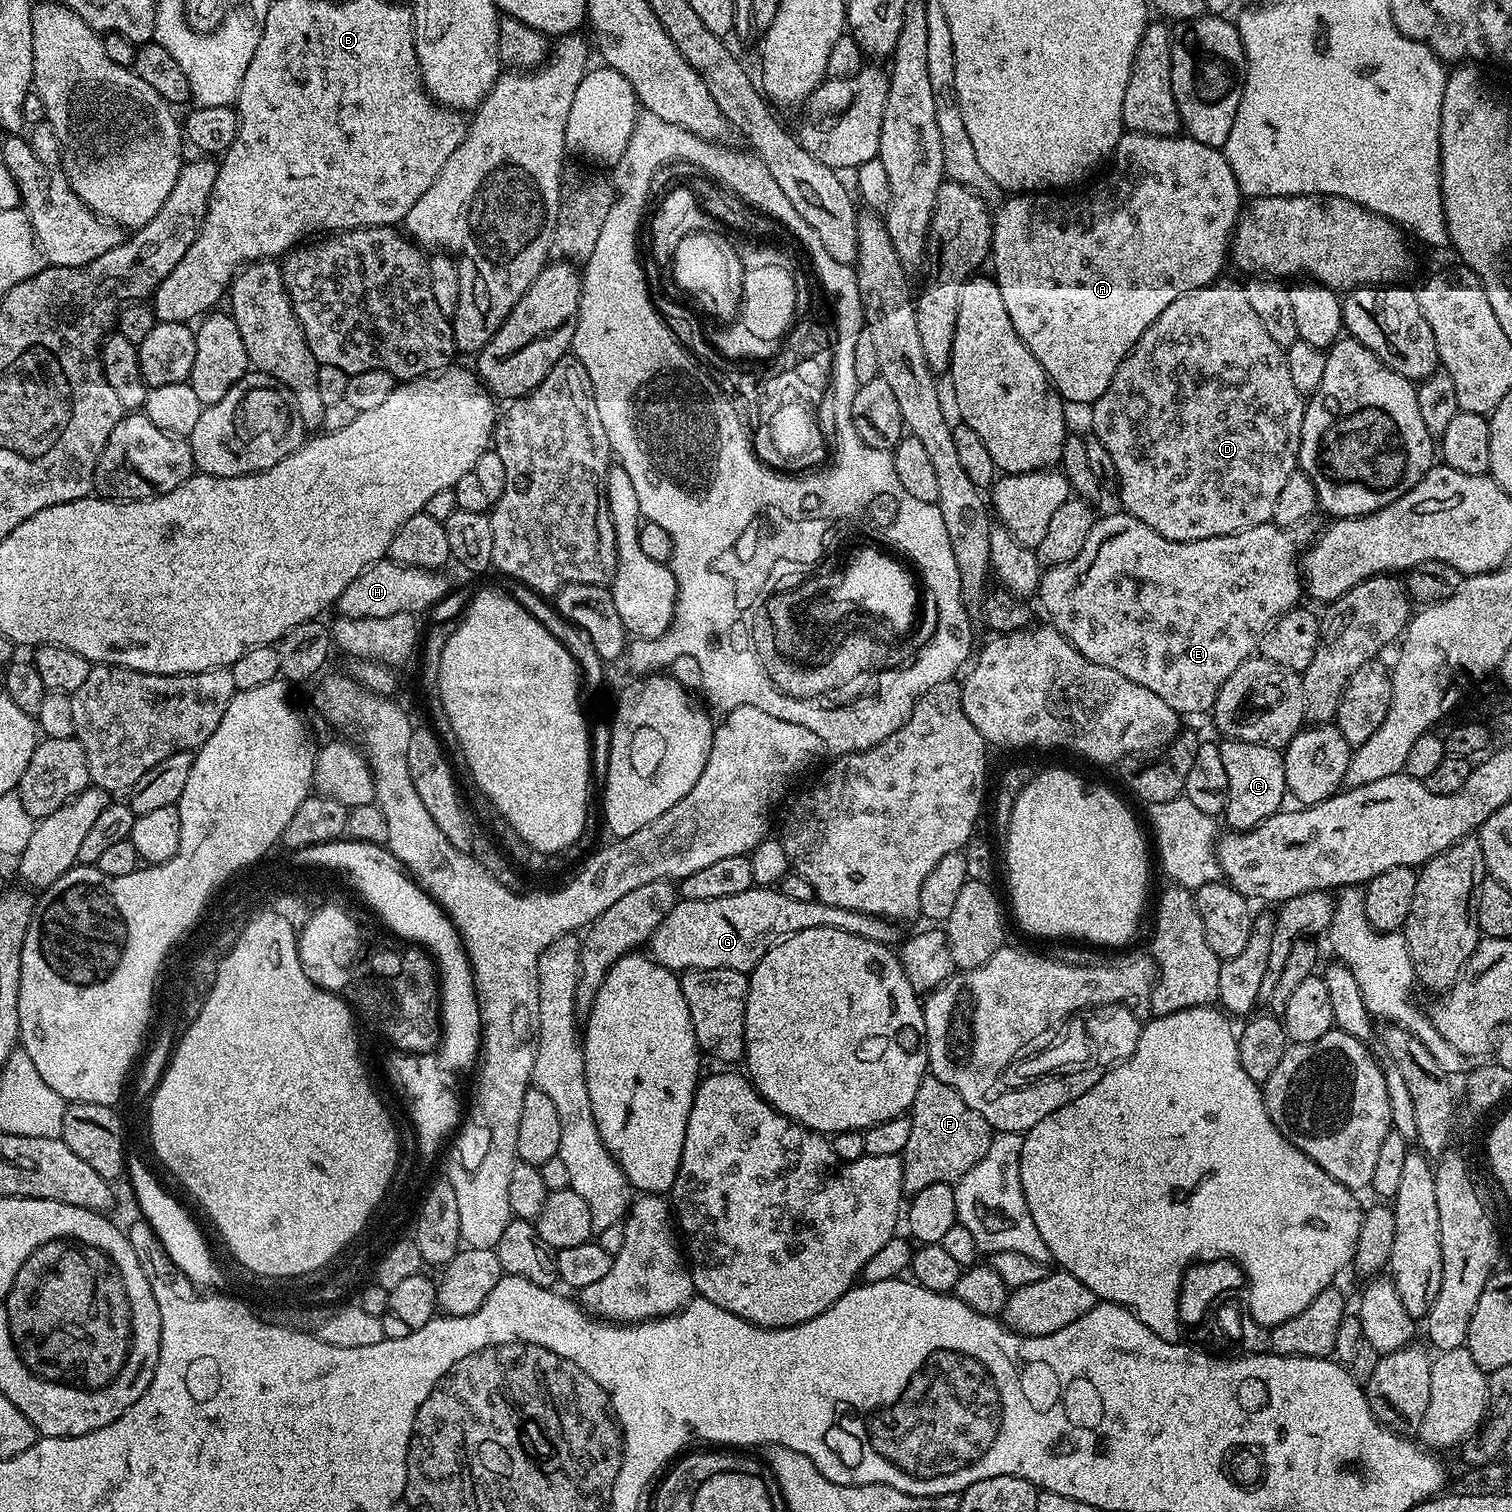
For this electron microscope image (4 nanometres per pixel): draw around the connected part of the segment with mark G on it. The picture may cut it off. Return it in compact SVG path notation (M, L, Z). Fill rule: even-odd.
M753 886L742 894L730 894L730 898L677 899L651 936L650 955L677 974L690 968L729 968L748 974L774 945L795 932L815 928L846 930L889 946L901 939L899 927L882 916L830 906L817 899L802 902L786 898L772 886Z

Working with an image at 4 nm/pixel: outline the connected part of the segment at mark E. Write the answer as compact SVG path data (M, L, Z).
M1117 510L1113 516L1104 516L1095 521L1086 538L1086 546L1078 550L1078 554L1070 562L1051 565L1041 575L1038 601L1049 616L1051 627L1057 628L1083 656L1090 658L1090 662L1098 662L1102 666L1110 666L1110 670L1118 670L1130 678L1130 682L1138 682L1138 686L1146 686L1146 690L1154 690L1166 706L1173 708L1177 714L1184 712L1211 713L1214 702L1218 698L1218 690L1242 662L1246 662L1260 647L1260 639L1284 612L1297 607L1302 596L1302 547L1300 548L1299 531L1291 528L1280 528L1277 524L1259 524L1234 534L1226 534L1218 538L1202 538L1194 542L1174 542L1170 538L1162 538L1146 522L1128 515L1123 510Z

